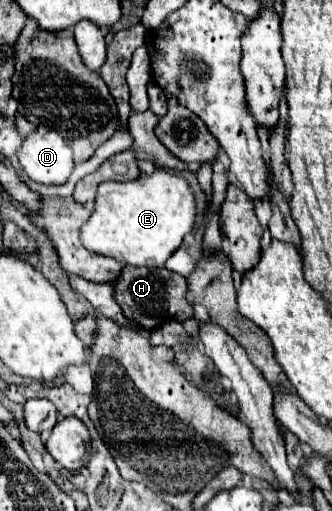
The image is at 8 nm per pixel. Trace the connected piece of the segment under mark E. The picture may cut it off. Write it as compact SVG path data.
M158 168L154 174L142 174L130 182L102 182L98 186L96 206L90 218L80 228L80 242L86 250L116 258L132 266L164 266L164 262L180 248L182 238L192 230L196 220L196 202L194 194L188 188L188 182L182 176L172 174L170 170Z

